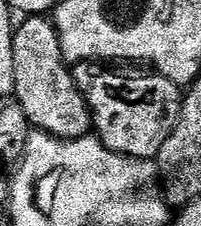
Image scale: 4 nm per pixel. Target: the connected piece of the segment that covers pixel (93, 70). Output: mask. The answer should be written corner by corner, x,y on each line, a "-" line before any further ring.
86,60
72,67
73,79
79,92
85,97
89,115
93,121
92,133
111,152
128,158
156,159
157,153
167,144
171,132
181,115
182,87
176,82
167,80
162,74
145,72
142,78
128,78
125,74
116,74
113,70
104,70
97,60

